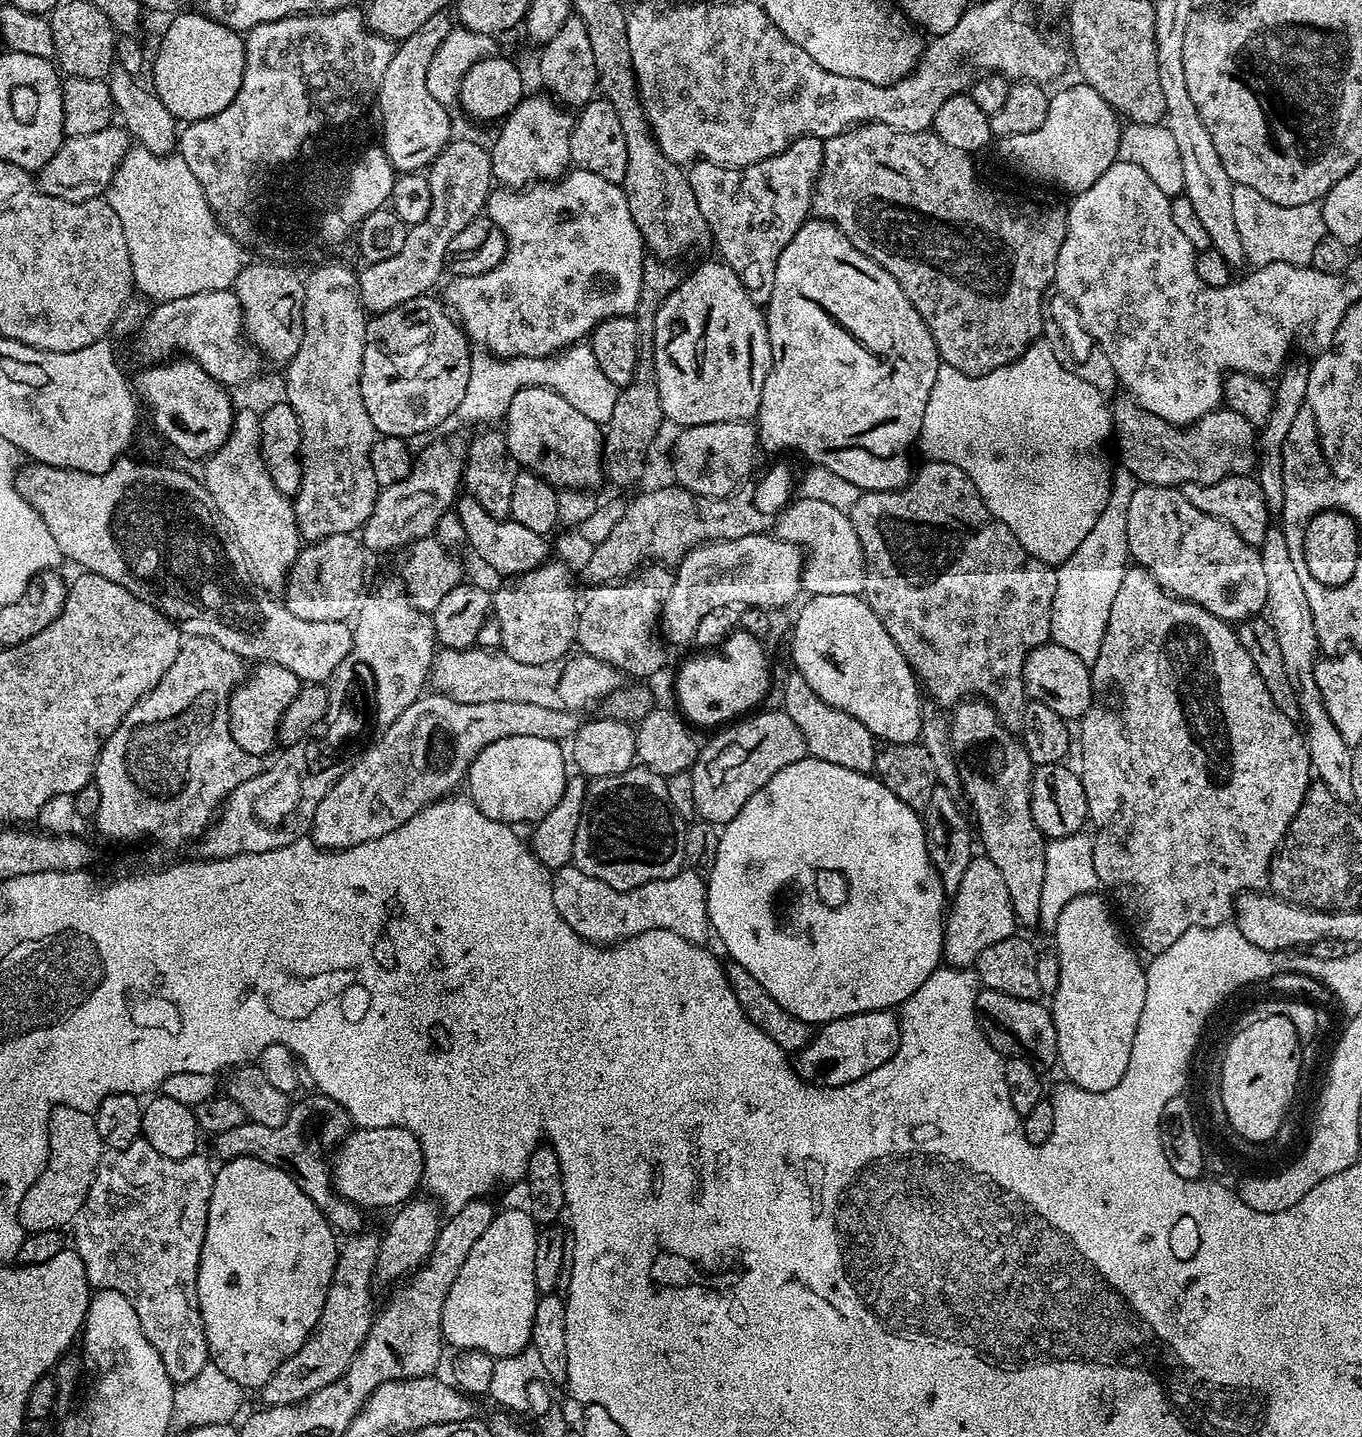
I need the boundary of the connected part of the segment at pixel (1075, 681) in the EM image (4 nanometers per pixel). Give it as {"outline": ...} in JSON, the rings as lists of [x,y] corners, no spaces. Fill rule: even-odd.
{"outline":[[[1049,642],[1033,648],[1026,658],[1024,690],[1031,699],[1050,706],[1063,720],[1076,722],[1086,714],[1092,701],[1092,670],[1066,646]]]}

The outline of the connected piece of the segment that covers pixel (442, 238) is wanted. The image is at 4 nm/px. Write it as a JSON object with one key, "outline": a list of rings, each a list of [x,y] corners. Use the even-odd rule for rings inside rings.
{"outline":[[[453,139],[438,153],[426,169],[428,185],[430,186],[430,210],[422,222],[411,225],[406,234],[406,243],[402,245],[399,254],[394,254],[394,258],[386,258],[386,262],[374,262],[364,264],[358,272],[358,292],[360,293],[360,306],[365,313],[375,314],[394,310],[394,306],[402,306],[402,302],[410,302],[414,298],[423,296],[433,291],[436,279],[440,275],[445,275],[446,261],[448,259],[448,247],[466,226],[476,216],[485,211],[488,203],[488,194],[493,191],[494,181],[492,178],[492,157],[489,149],[480,144],[475,144],[472,140]]]}

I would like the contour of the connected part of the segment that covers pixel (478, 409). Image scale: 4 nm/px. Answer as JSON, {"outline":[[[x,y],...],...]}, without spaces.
{"outline":[[[581,342],[557,352],[555,356],[494,356],[487,350],[473,351],[470,362],[470,382],[466,386],[466,395],[462,398],[462,406],[458,406],[455,415],[470,423],[479,420],[503,421],[508,415],[508,407],[523,388],[548,388],[554,394],[566,398],[574,410],[586,414],[590,422],[601,426],[610,422],[610,414],[614,414],[614,402],[617,389],[606,374],[598,366],[598,358],[594,358],[591,343]]]}

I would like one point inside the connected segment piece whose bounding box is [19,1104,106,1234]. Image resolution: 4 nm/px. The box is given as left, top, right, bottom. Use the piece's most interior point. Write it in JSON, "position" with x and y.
{"position":[74,1148]}

